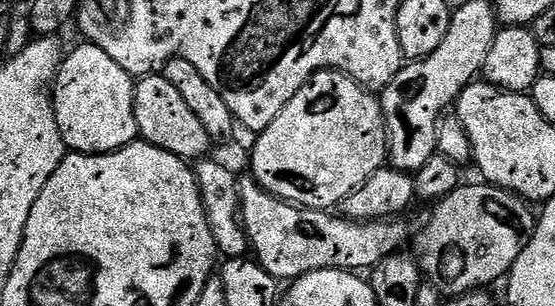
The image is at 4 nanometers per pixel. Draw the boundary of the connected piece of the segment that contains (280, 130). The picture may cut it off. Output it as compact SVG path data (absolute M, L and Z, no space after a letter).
M321 70L320 73L311 76L310 82L304 84L304 88L300 88L300 92L296 92L296 96L292 96L292 100L288 100L288 104L284 104L280 116L276 116L276 120L272 120L272 124L268 124L268 128L261 130L255 138L258 139L255 140L254 151L250 154L251 171L249 170L254 181L258 185L263 186L272 196L276 196L285 202L291 202L294 206L305 206L308 210L333 211L335 208L341 207L345 198L352 196L352 192L356 192L370 179L372 172L382 169L388 162L386 125L382 115L381 101L371 91L367 90L366 87L361 86L356 80L352 80L349 76L340 73L338 70Z

